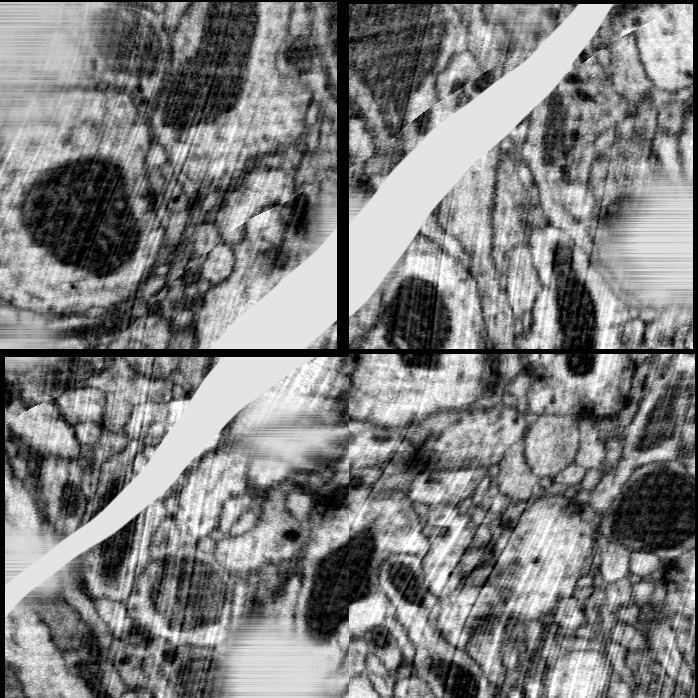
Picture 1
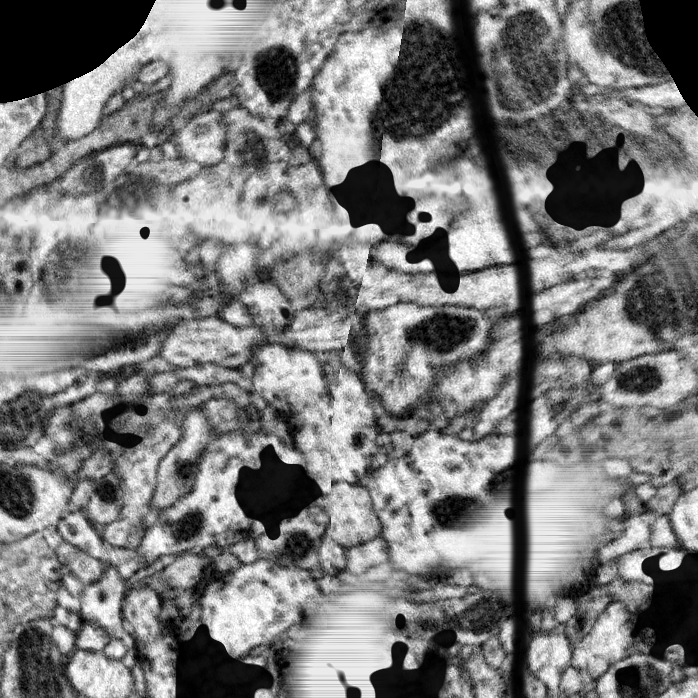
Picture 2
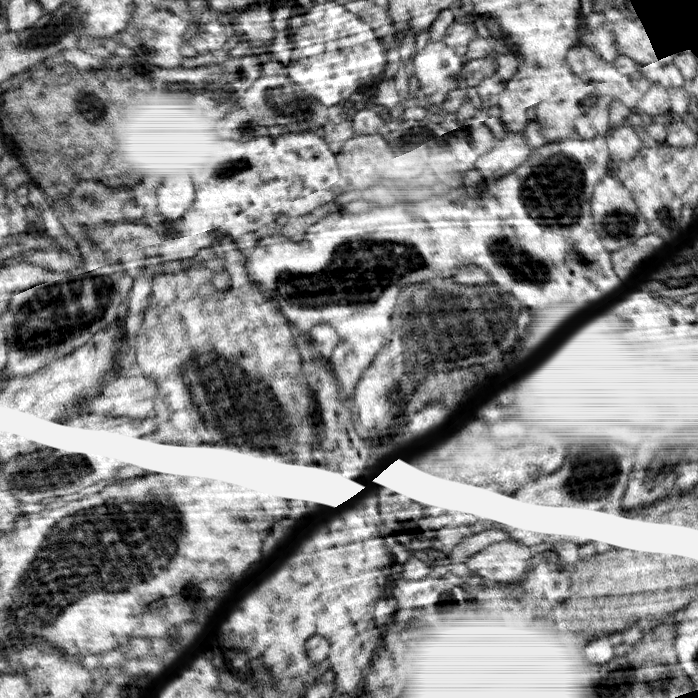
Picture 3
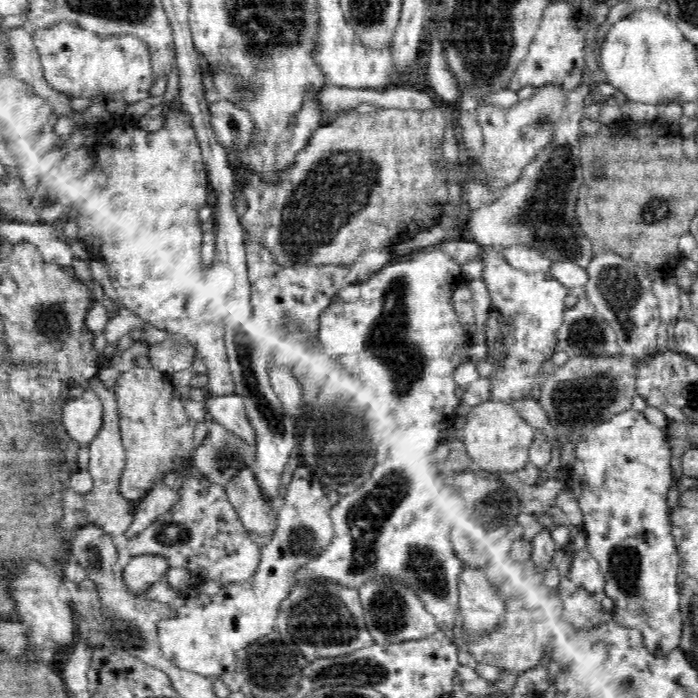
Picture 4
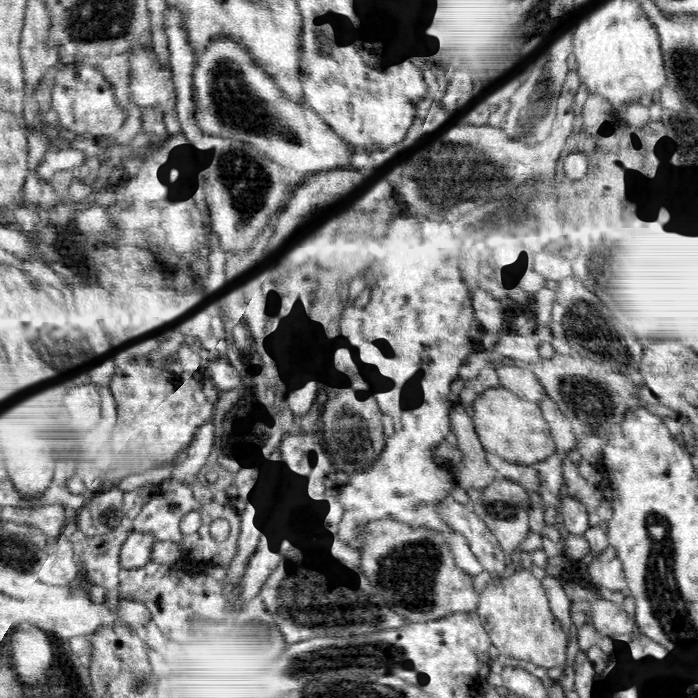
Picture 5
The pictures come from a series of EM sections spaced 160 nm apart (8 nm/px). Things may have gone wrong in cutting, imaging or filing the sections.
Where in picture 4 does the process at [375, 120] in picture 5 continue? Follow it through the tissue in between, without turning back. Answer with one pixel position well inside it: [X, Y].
[343, 59]

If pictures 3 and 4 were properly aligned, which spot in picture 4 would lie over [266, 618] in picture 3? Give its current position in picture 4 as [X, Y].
[120, 162]

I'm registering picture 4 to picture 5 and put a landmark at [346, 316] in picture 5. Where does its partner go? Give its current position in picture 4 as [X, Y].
[333, 331]

